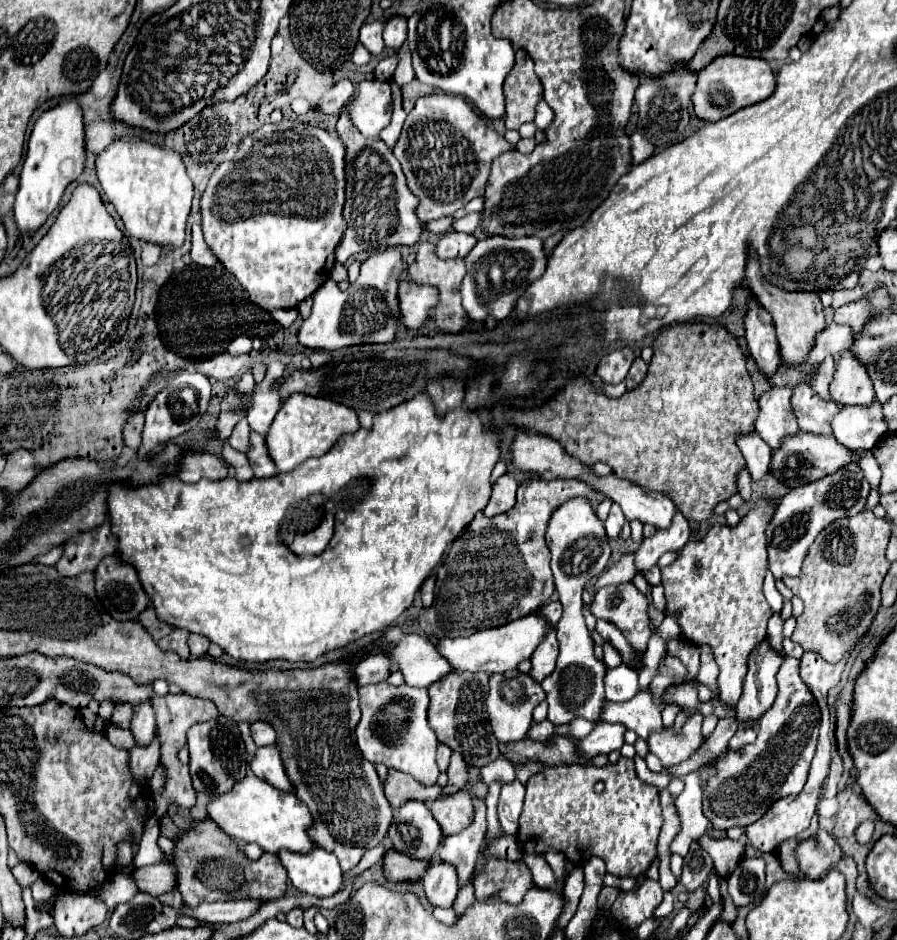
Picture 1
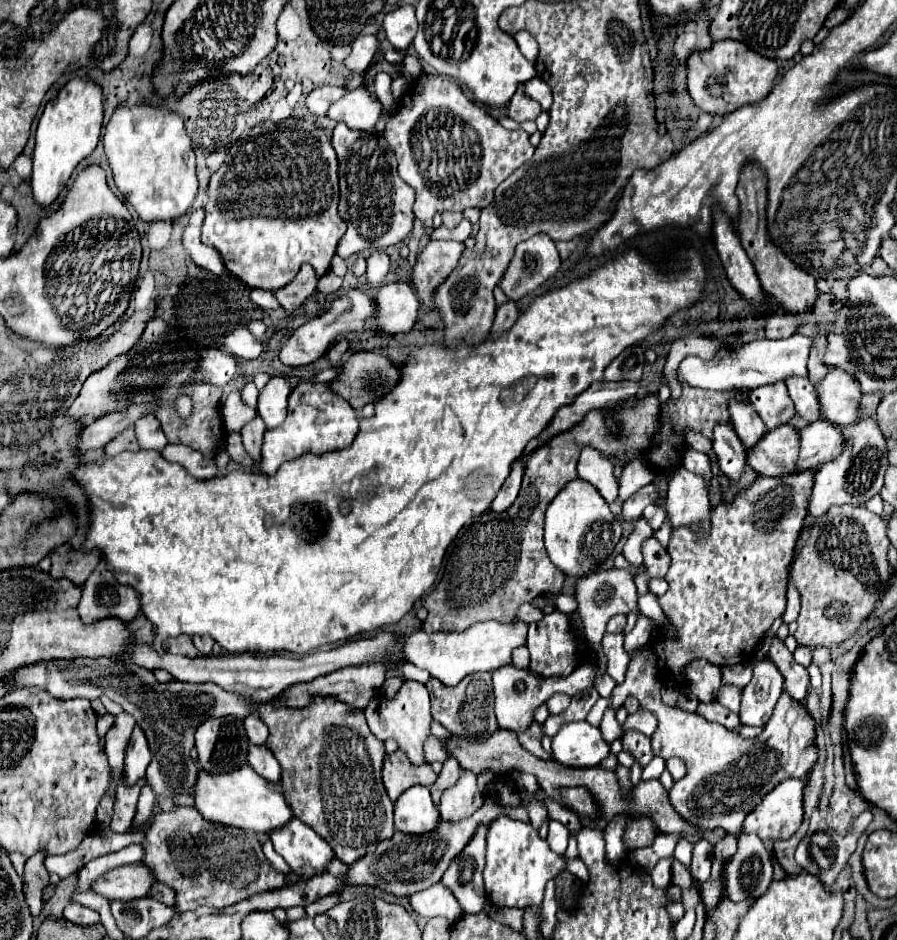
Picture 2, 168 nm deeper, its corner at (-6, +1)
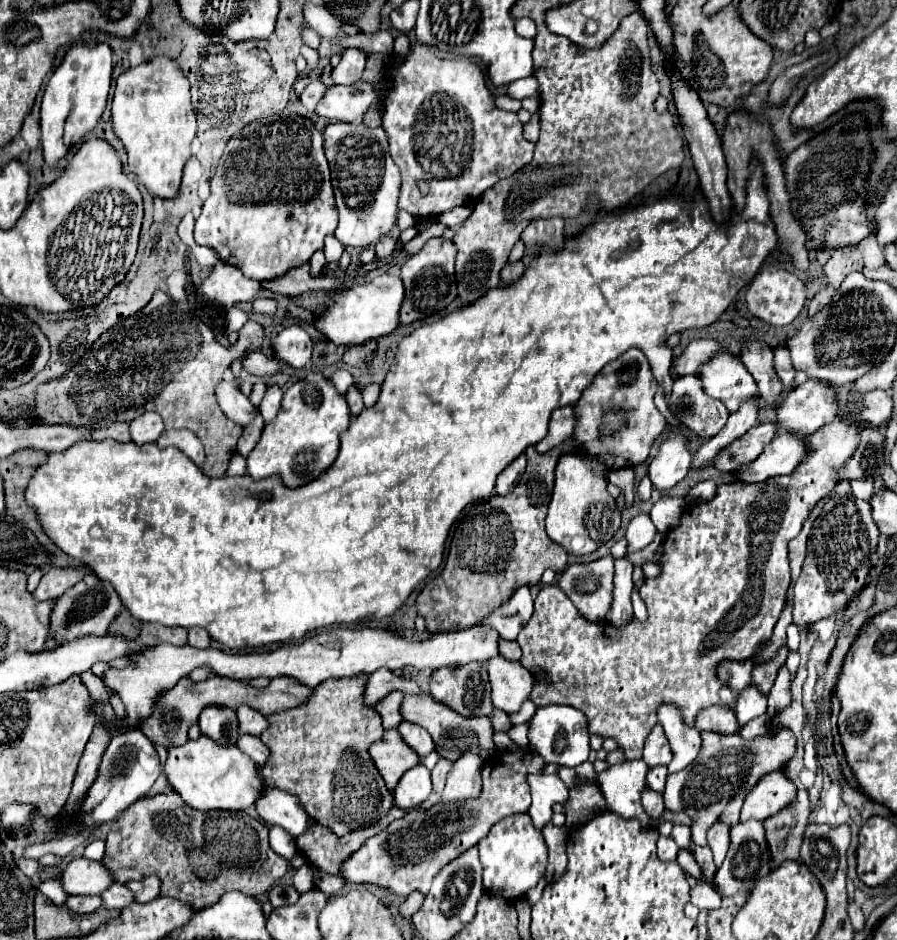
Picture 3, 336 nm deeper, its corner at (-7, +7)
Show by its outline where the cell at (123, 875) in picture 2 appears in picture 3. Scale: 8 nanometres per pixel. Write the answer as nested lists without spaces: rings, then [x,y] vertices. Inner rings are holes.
[[[81,857],[65,865],[59,881],[67,895],[101,895],[113,883],[113,877],[103,863]]]

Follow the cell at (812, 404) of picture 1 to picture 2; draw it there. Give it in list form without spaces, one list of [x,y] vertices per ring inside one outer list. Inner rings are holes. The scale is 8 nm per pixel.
[[[796,377],[796,379],[788,379],[786,381],[790,397],[794,401],[794,407],[798,411],[798,415],[802,419],[806,419],[808,423],[816,421],[822,417],[820,413],[820,399],[818,399],[818,391],[816,387],[810,383],[808,377]]]

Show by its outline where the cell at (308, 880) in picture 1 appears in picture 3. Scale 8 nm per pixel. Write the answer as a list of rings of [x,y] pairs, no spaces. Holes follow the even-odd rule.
[[[263,785],[255,801],[255,809],[267,825],[281,825],[291,833],[291,837],[299,837],[309,829],[309,815],[299,799],[277,787]]]

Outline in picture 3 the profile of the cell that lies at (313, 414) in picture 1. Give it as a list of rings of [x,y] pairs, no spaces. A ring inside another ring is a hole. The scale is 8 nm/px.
[[[309,373],[285,391],[277,417],[265,425],[257,447],[247,457],[247,475],[253,481],[279,475],[291,489],[315,481],[337,459],[339,435],[347,429],[349,419],[349,405],[333,383],[321,373]]]

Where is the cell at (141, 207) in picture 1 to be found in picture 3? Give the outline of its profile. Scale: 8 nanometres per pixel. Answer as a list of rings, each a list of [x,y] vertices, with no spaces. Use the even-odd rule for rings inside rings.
[[[157,55],[147,63],[129,67],[117,77],[115,97],[113,97],[113,127],[123,141],[129,157],[129,169],[139,177],[139,181],[157,197],[171,199],[181,187],[181,175],[187,159],[191,157],[191,141],[195,137],[195,113],[191,105],[189,81],[181,67],[167,55]]]

